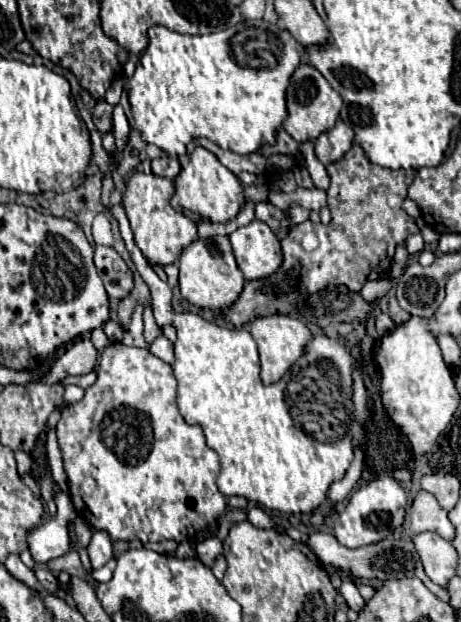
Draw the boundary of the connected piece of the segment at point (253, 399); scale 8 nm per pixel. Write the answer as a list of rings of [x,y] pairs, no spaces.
[[[113,206],[111,212],[119,222],[121,236],[139,274],[151,288],[151,306],[157,324],[173,324],[177,328],[173,364],[177,378],[177,406],[189,424],[201,424],[207,444],[219,454],[219,490],[225,496],[243,496],[271,511],[312,513],[327,500],[329,486],[335,480],[341,480],[351,464],[353,444],[349,428],[333,422],[333,434],[339,430],[339,436],[331,440],[331,444],[325,444],[313,440],[305,428],[297,426],[285,404],[289,376],[265,386],[259,378],[257,344],[247,330],[221,328],[191,312],[173,312],[173,306],[169,304],[171,288],[153,272],[151,264],[135,246],[125,210]]]

